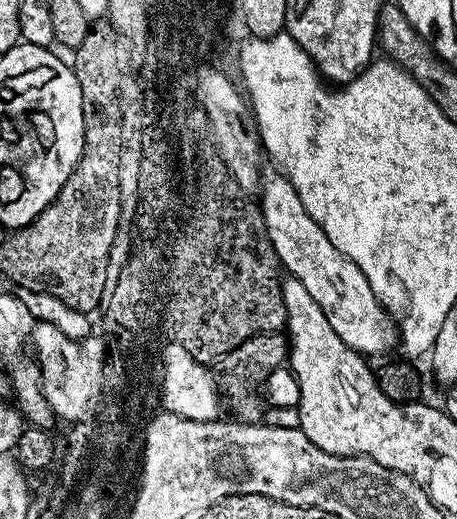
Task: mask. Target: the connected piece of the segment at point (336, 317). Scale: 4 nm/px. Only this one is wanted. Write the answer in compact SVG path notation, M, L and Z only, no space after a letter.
M266 169L261 176L260 194L261 215L278 263L287 271L288 277L299 280L299 284L311 292L311 300L323 308L323 316L327 316L327 324L335 328L335 336L362 356L385 354L392 346L396 347L399 342L396 322L371 292L367 276L363 276L360 268L327 240L327 232L307 216L307 208L303 208L303 200L299 200L291 180L276 169Z

